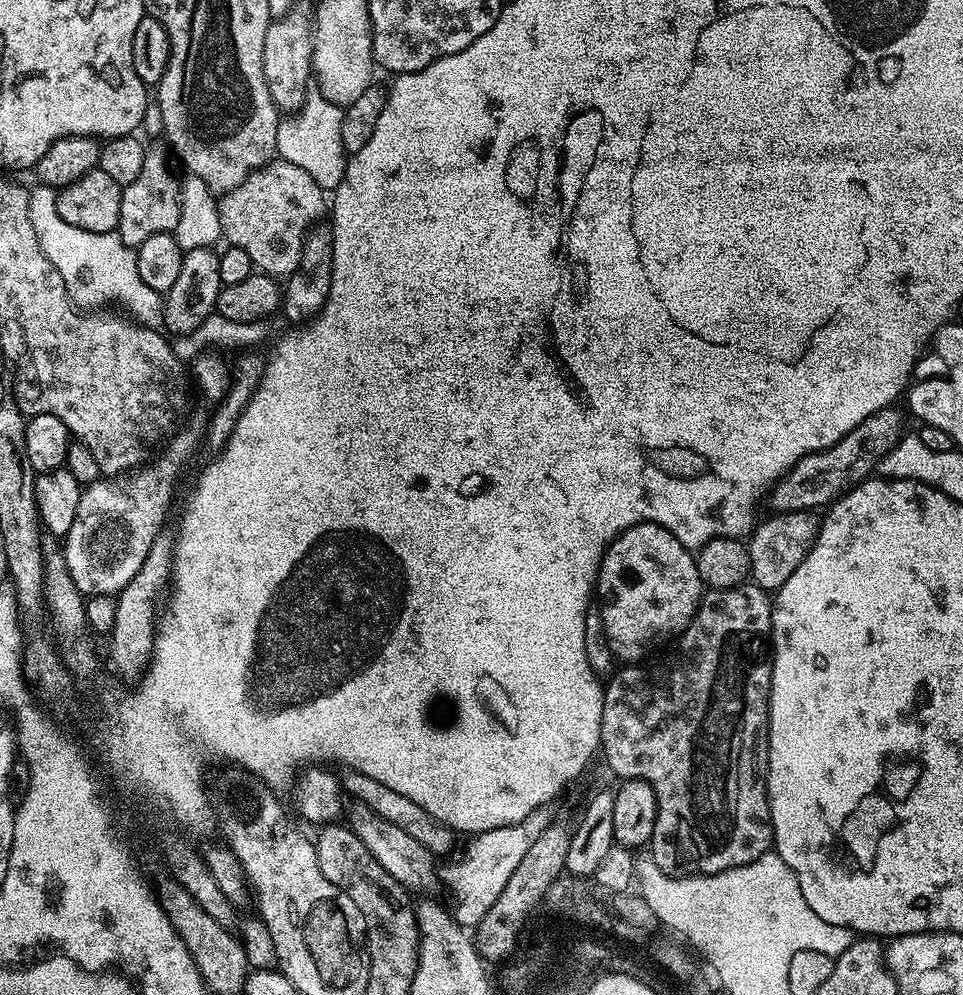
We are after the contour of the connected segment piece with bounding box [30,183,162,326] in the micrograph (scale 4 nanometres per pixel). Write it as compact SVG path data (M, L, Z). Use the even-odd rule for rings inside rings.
M37 183L30 192L30 222L34 226L34 234L50 262L62 274L62 282L66 282L68 297L73 304L81 310L96 310L106 306L110 300L118 300L126 304L134 313L135 319L141 324L156 326L162 320L162 296L161 293L150 290L146 282L138 274L138 262L133 249L124 245L122 238L116 232L91 232L90 230L78 230L78 226L70 226L58 214L56 209L57 189L49 184Z

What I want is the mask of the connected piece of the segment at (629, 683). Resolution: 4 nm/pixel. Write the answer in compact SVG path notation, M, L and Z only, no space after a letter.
M745 582L737 588L705 591L694 618L679 637L680 661L676 664L676 676L666 677L664 684L652 684L651 674L640 668L644 666L620 666L624 668L617 667L604 684L599 751L602 756L604 752L604 760L614 775L624 780L645 780L654 790L658 818L654 818L650 858L664 872L688 874L695 870L699 875L709 876L715 872L724 872L727 868L746 866L773 847L772 815L768 805L768 695L772 693L772 661L770 640L766 635L772 631L772 606L769 593L753 582Z

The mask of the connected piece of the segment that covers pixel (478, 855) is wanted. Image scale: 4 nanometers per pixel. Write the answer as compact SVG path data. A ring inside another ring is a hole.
M542 807L536 813L529 815L527 819L512 824L509 828L475 833L469 839L472 841L465 846L460 860L446 865L444 872L442 868L442 880L444 876L444 884L452 895L450 913L461 928L475 929L482 917L490 910L490 906L498 902L498 894L506 890L506 882L510 882L510 874L514 874L518 862L522 862L526 850L534 846L538 834L542 834L542 830L546 830L546 826L552 823L554 816L548 811L547 807Z

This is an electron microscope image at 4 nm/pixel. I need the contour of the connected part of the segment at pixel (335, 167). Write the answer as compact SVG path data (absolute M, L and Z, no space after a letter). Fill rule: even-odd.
M319 85L308 87L307 98L299 114L281 119L276 135L277 155L306 170L320 188L333 191L345 176L348 153L342 146L343 107L330 102L321 92Z

